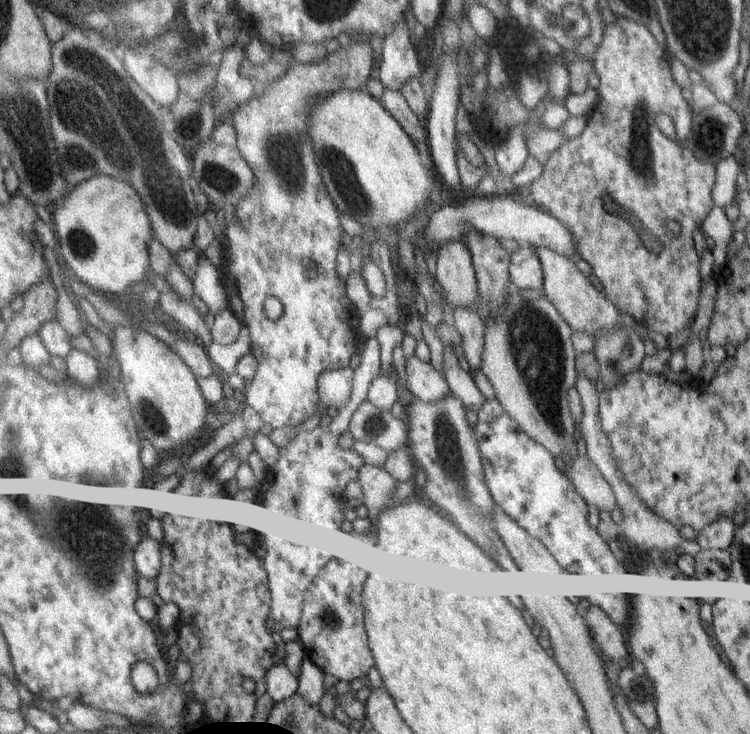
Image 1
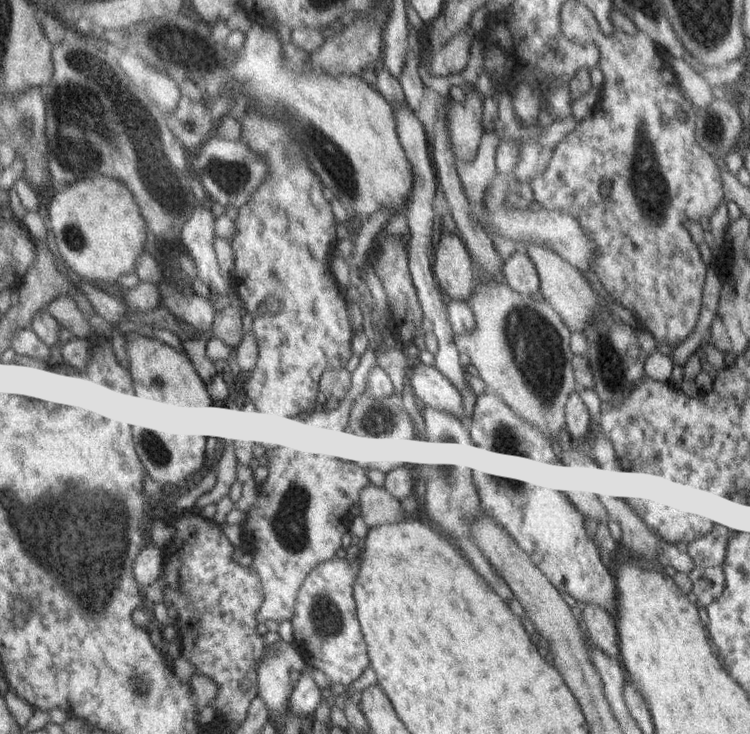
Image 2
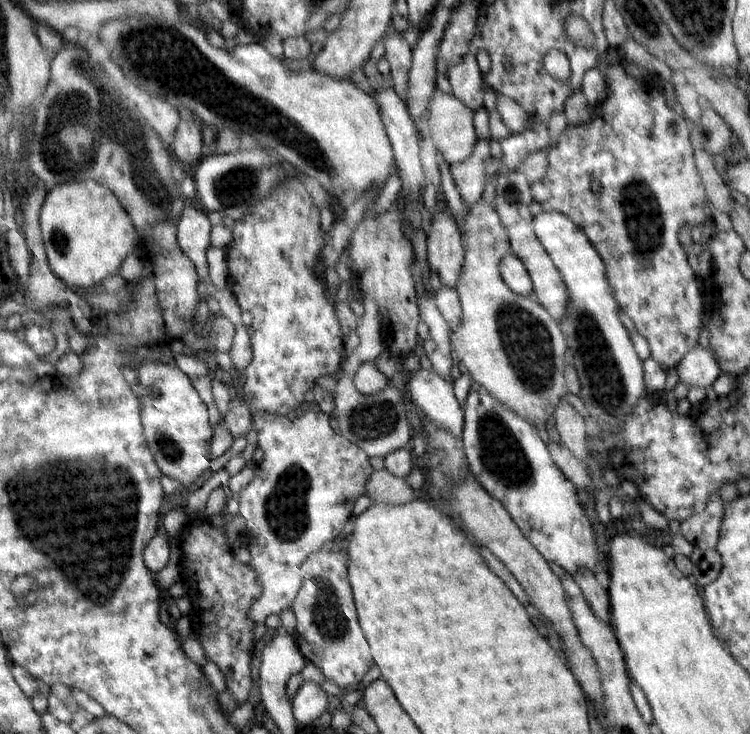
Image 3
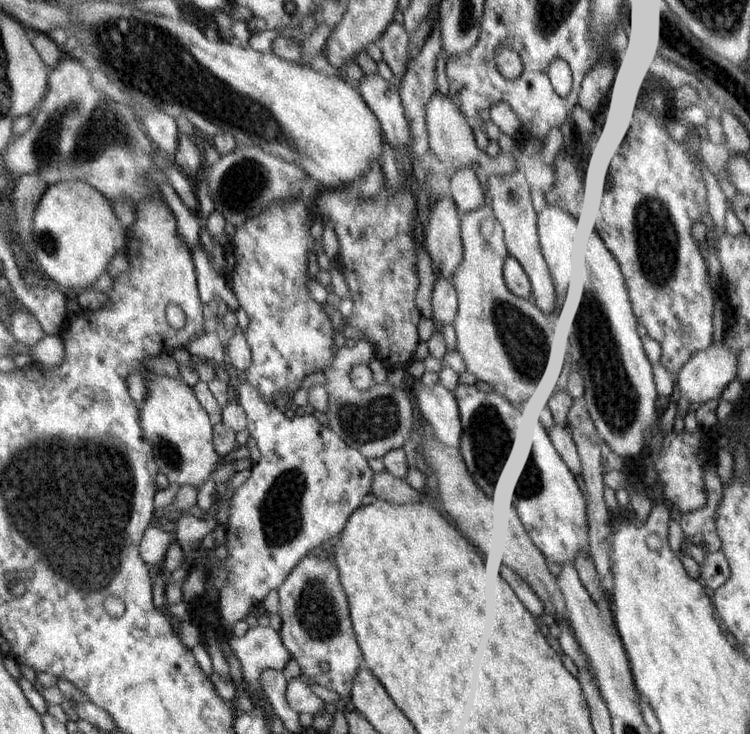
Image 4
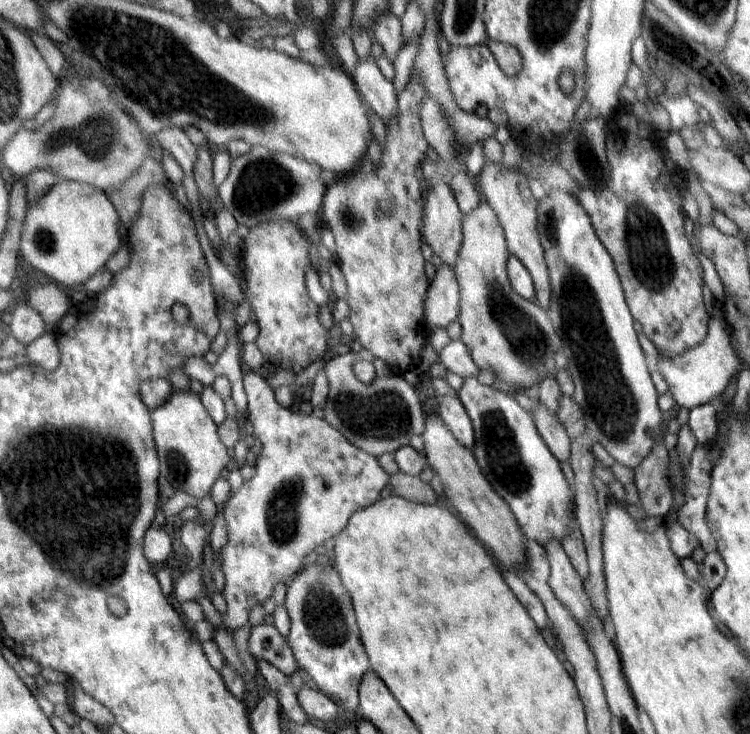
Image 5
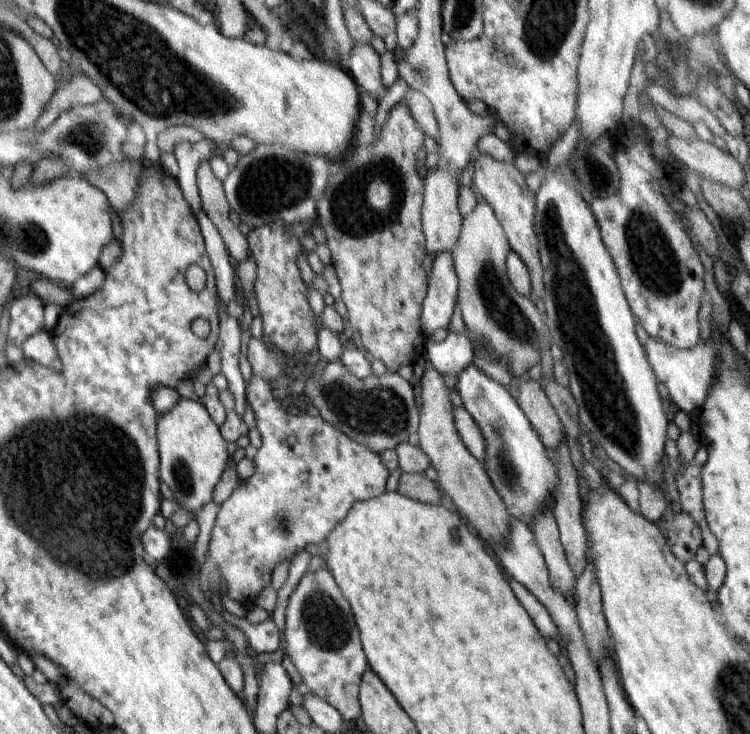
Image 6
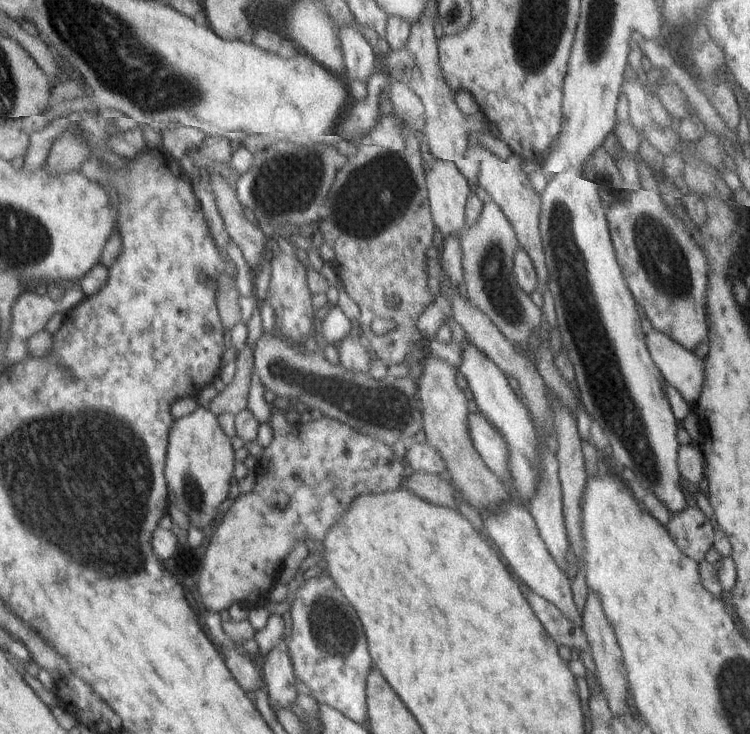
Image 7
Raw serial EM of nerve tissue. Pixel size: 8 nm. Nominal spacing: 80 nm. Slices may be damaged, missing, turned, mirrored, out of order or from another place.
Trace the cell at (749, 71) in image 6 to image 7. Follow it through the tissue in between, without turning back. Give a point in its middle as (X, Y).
(745, 22)

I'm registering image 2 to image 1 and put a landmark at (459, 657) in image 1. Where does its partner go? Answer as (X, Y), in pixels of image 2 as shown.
(458, 660)

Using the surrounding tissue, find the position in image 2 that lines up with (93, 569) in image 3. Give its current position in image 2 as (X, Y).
(85, 583)

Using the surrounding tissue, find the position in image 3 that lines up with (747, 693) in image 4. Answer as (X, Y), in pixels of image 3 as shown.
(739, 687)

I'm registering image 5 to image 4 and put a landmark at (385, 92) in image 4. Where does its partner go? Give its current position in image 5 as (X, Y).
(386, 92)

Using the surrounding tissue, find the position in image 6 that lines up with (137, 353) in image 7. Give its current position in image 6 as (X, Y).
(129, 352)

